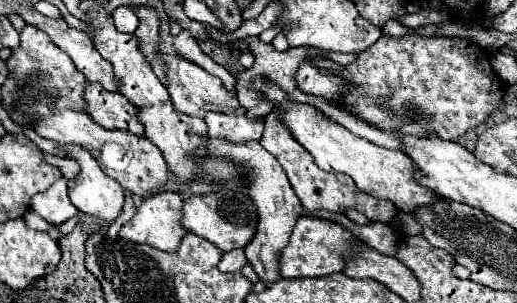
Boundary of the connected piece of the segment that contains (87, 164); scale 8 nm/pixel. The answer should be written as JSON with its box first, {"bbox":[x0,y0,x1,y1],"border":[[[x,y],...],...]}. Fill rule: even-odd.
{"bbox":[59,144,125,222],"border":[[[59,144],[59,150],[65,152],[71,160],[79,162],[79,166],[81,166],[79,174],[69,182],[69,198],[77,206],[77,210],[81,210],[81,212],[93,212],[93,214],[101,216],[107,222],[115,222],[115,218],[119,216],[119,212],[123,208],[123,202],[125,202],[125,190],[123,190],[123,186],[117,180],[113,180],[107,174],[103,174],[101,166],[89,154],[89,150],[79,148],[77,144]]]}

